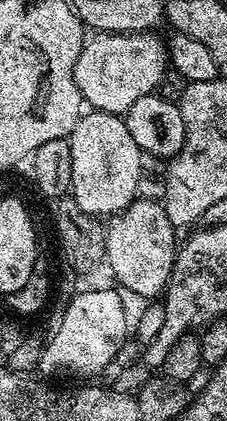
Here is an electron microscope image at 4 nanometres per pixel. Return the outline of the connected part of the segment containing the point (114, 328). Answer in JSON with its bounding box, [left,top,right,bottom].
[38,287,130,381]

